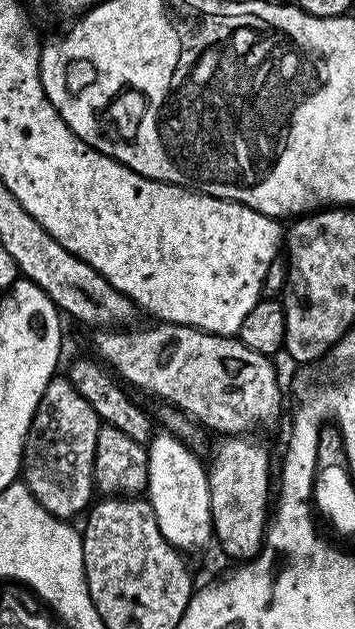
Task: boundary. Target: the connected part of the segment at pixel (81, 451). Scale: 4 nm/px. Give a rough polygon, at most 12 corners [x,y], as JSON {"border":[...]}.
{"border":[[66,376],[45,388],[22,481],[53,516],[92,505],[100,420]]}

